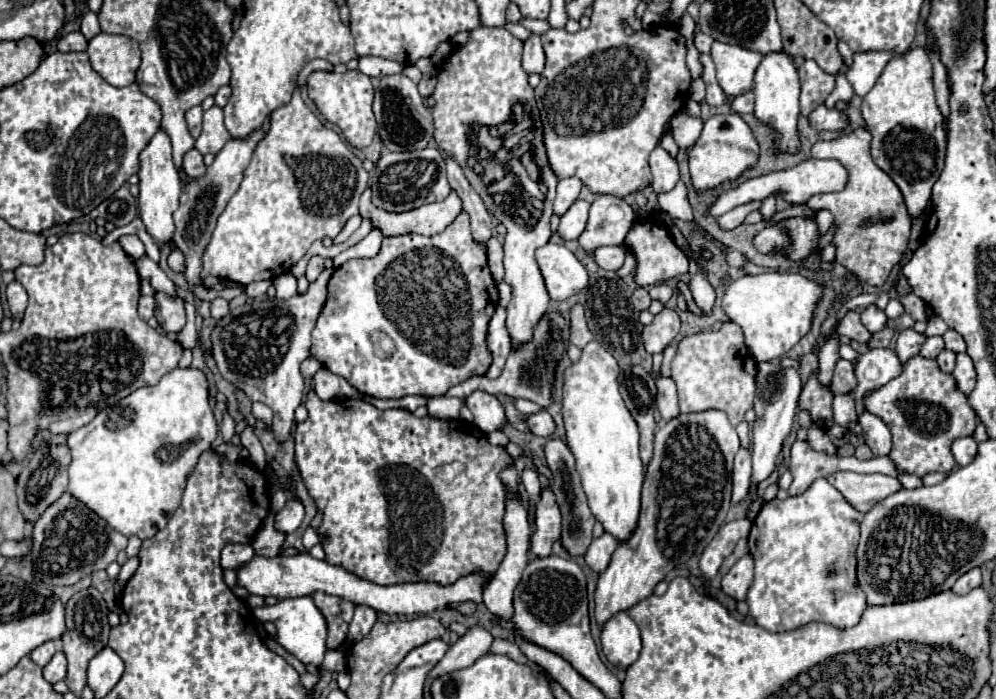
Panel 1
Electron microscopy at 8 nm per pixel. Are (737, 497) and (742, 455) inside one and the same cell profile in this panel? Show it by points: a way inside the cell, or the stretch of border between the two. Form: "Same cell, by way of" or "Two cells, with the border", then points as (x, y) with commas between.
Same cell, by way of (747, 462)

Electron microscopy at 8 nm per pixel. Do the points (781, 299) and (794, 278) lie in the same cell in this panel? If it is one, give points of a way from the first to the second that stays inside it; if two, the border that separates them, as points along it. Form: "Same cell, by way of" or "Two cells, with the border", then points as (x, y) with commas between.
Same cell, by way of (789, 291)

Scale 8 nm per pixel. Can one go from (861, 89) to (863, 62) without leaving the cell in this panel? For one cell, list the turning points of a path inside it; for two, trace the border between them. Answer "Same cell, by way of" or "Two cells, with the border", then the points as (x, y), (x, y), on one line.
Same cell, by way of (862, 76)

